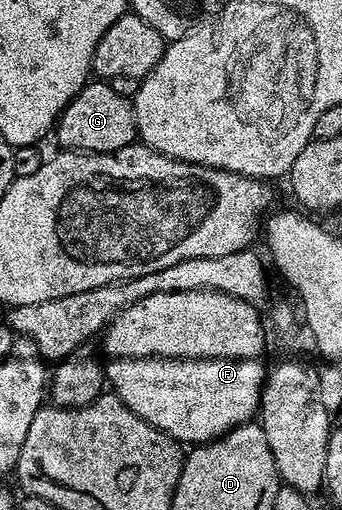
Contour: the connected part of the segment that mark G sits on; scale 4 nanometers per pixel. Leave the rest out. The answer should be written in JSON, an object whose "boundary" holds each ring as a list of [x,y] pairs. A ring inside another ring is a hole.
{"boundary":[[[89,81],[60,113],[60,119],[54,127],[54,138],[57,138],[64,145],[61,147],[68,152],[105,154],[123,146],[131,146],[138,138],[133,103],[118,96],[118,92],[114,92],[114,88],[107,81]]]}

